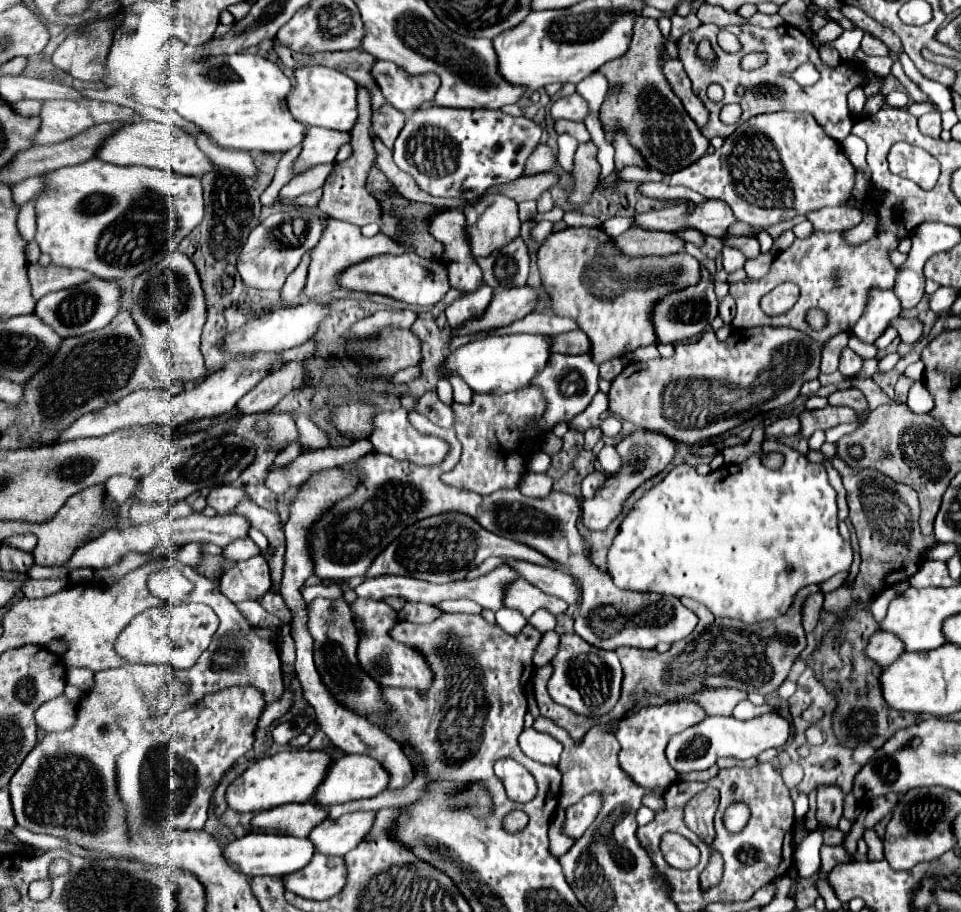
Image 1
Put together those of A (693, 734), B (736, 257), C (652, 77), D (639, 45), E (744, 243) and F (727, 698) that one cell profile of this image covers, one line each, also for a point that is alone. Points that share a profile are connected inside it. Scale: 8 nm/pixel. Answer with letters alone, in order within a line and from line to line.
A
B
C D
E
F

